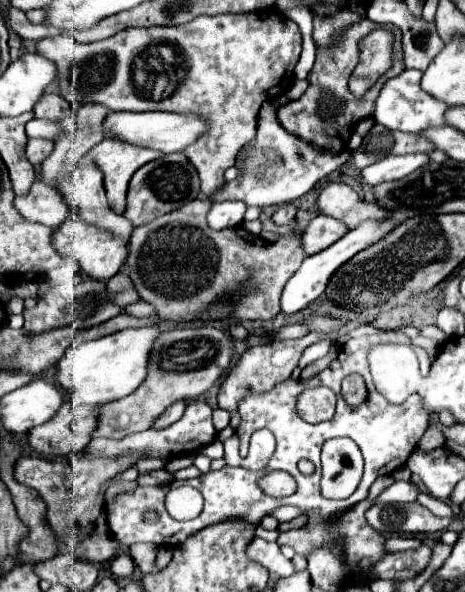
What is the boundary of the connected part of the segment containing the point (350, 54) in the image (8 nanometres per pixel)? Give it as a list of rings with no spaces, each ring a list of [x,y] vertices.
[[[369,19],[349,27],[347,31],[343,31],[339,43],[335,47],[329,47],[329,49],[317,49],[317,59],[315,59],[315,65],[313,69],[309,71],[309,89],[303,93],[301,99],[297,101],[289,101],[287,105],[279,107],[277,111],[277,119],[279,123],[283,125],[283,129],[291,135],[297,135],[299,139],[303,139],[305,143],[317,147],[317,149],[325,149],[325,151],[331,151],[331,153],[341,153],[347,149],[347,143],[349,143],[349,137],[353,133],[353,127],[371,117],[373,113],[373,103],[379,95],[379,89],[381,85],[399,75],[405,67],[403,67],[403,49],[401,49],[401,31],[395,27],[395,25],[387,25],[387,29],[393,31],[395,35],[395,45],[393,45],[393,67],[391,71],[387,71],[369,91],[363,99],[355,99],[355,95],[351,95],[349,87],[347,87],[347,81],[349,81],[349,75],[353,73],[355,65],[357,65],[357,41],[361,41],[363,35],[371,33],[373,29],[377,29],[379,25],[377,23],[371,23]]]

